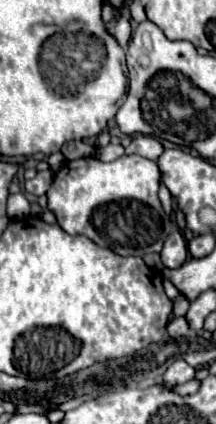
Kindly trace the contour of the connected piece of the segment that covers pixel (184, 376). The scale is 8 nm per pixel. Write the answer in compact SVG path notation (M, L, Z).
M174 361L174 363L168 367L168 371L162 375L162 379L164 379L166 385L176 387L176 385L182 385L182 383L194 379L194 375L196 375L194 367L190 367L186 361Z

